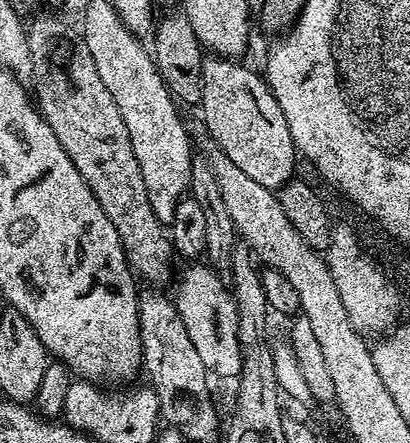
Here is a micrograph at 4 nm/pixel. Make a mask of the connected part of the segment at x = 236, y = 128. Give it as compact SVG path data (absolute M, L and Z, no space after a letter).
M216 54L206 57L202 66L202 96L199 103L199 110L201 110L203 114L203 122L208 130L208 132L206 132L208 137L213 139L213 141L219 145L223 152L227 154L229 159L231 159L231 162L233 162L235 166L238 166L239 170L243 171L243 174L250 175L251 178L255 179L255 182L258 182L261 186L267 186L268 189L273 191L280 189L279 186L283 185L290 178L290 176L292 179L292 176L296 171L294 142L291 138L290 130L287 129L287 120L283 117L283 110L279 106L278 100L274 98L272 88L269 87L266 79L259 72L257 74L249 67L241 65L240 61L233 58L220 57Z

